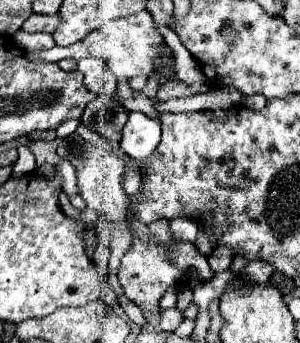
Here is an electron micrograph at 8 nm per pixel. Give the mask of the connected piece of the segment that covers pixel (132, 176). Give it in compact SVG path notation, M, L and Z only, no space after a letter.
M128 170L128 172L124 174L124 178L122 178L122 186L124 186L124 190L126 190L128 196L136 194L136 192L140 190L140 186L142 186L142 176L140 176L140 172Z

